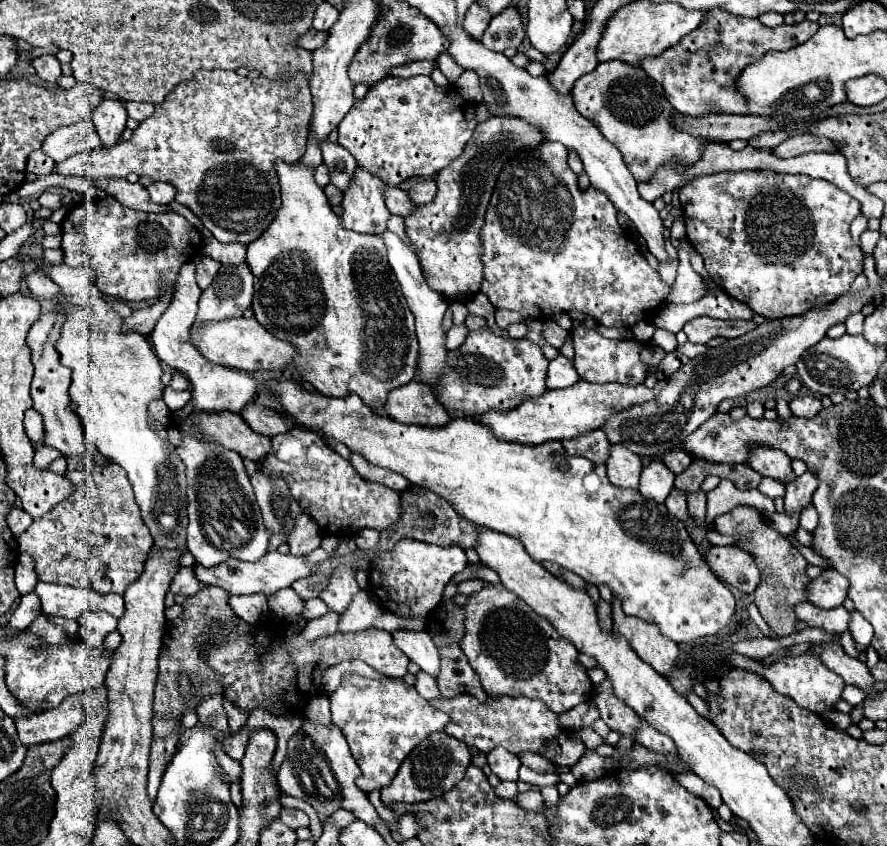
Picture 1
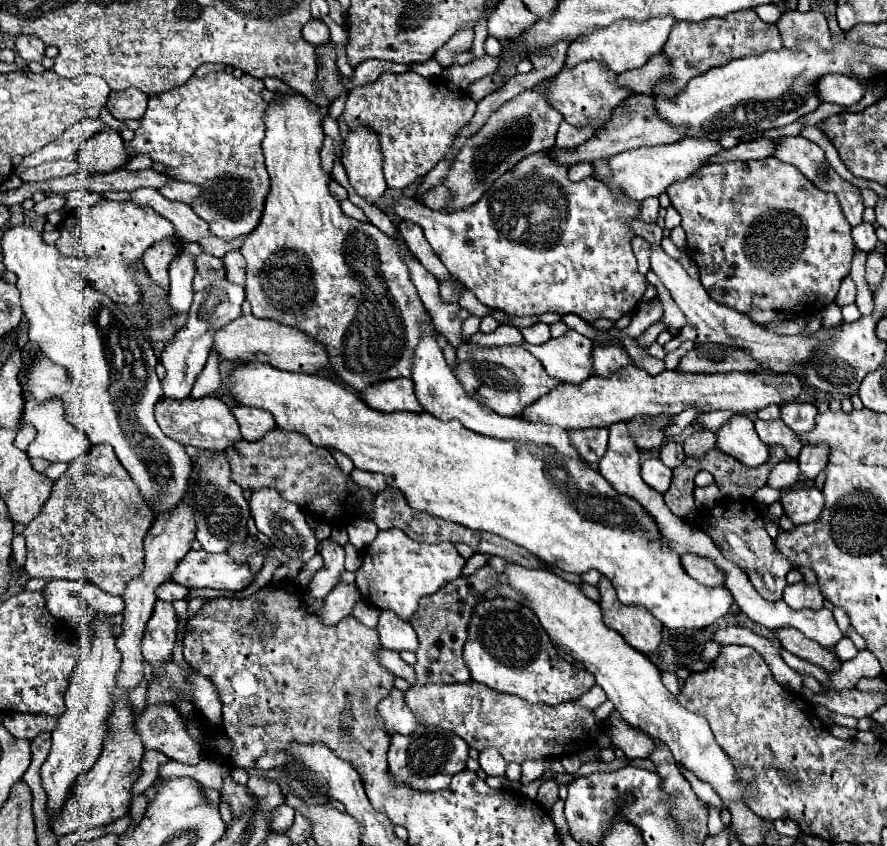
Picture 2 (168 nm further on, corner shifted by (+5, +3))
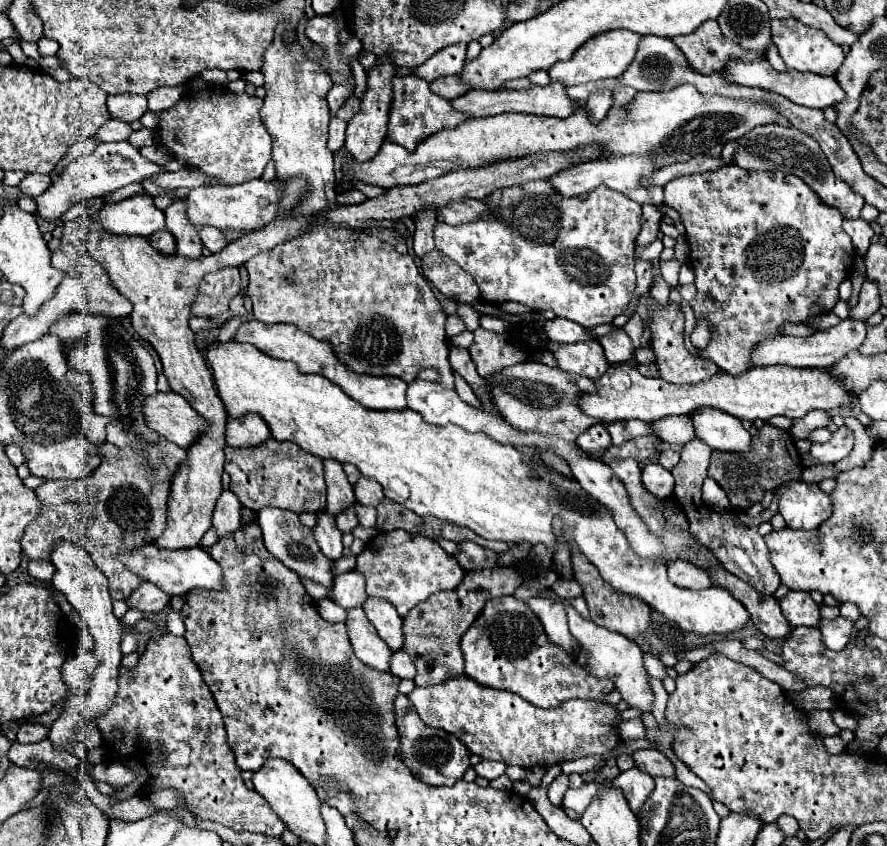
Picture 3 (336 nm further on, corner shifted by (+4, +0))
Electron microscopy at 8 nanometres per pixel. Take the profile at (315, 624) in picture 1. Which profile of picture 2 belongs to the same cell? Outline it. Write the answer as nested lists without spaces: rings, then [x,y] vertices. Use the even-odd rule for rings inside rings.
[[[340,582],[326,598],[324,598],[324,604],[318,612],[318,618],[322,620],[322,624],[326,626],[334,626],[338,624],[342,618],[346,618],[354,604],[360,600],[360,592],[354,584],[344,584]]]

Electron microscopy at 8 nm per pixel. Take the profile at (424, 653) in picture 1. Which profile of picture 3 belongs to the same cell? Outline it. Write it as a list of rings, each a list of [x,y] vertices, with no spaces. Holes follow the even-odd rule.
[[[367,597],[363,611],[371,625],[377,629],[379,637],[391,647],[391,651],[399,651],[403,647],[403,619],[397,615],[395,607],[385,599]]]

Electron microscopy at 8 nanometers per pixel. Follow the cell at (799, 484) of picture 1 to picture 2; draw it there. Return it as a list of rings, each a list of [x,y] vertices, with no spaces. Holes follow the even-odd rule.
[[[804,446],[798,456],[800,462],[800,474],[806,480],[814,480],[828,462],[828,450],[824,446]]]

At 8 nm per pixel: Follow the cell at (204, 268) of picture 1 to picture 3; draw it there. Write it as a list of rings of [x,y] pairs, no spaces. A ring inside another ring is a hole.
[[[223,267],[203,277],[197,299],[191,307],[195,317],[213,317],[227,311],[229,301],[239,293],[239,269]]]

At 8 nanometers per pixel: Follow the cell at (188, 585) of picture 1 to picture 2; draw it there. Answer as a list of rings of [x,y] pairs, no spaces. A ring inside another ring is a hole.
[[[168,580],[168,582],[164,582],[158,590],[156,590],[156,596],[160,598],[160,600],[166,600],[166,602],[174,602],[174,600],[178,600],[178,598],[186,598],[188,596],[188,588],[184,588],[182,584],[176,584],[176,582],[172,582],[172,580]]]

